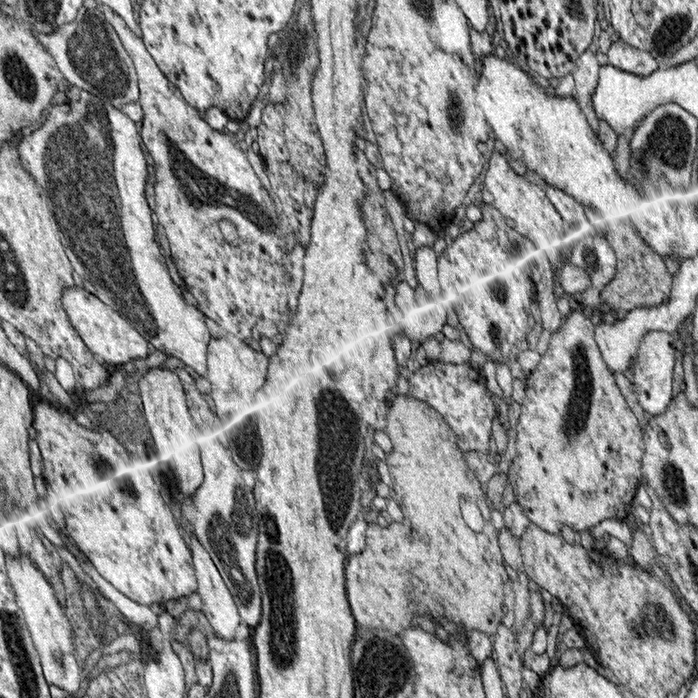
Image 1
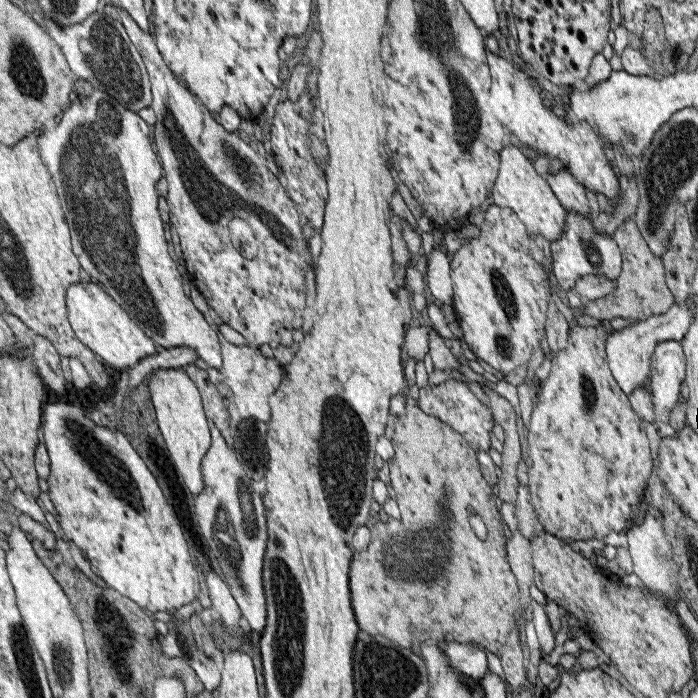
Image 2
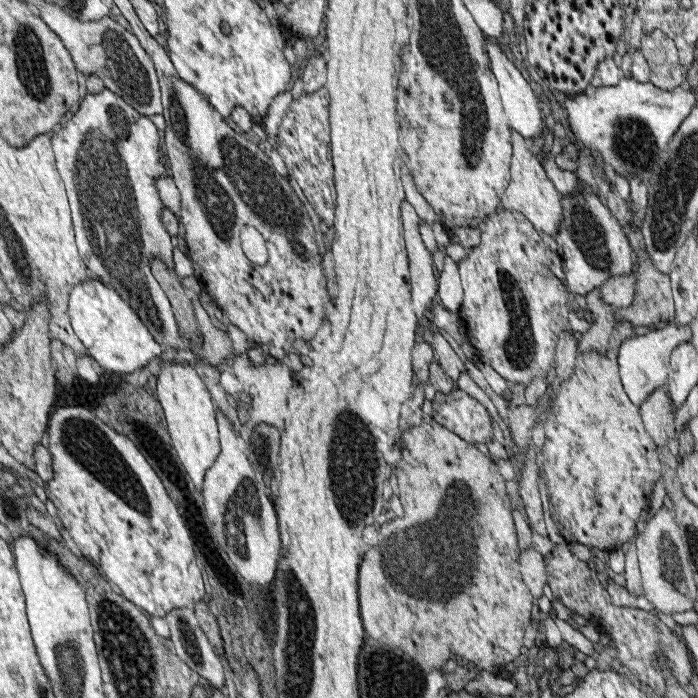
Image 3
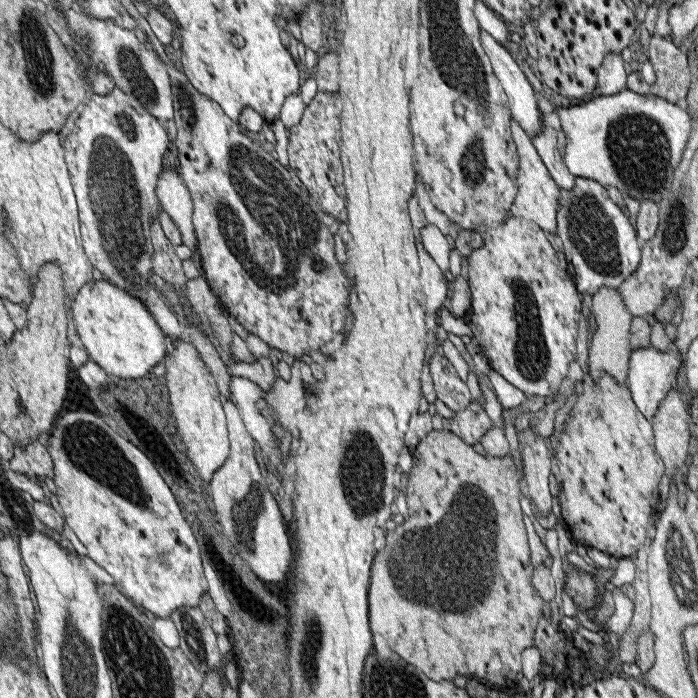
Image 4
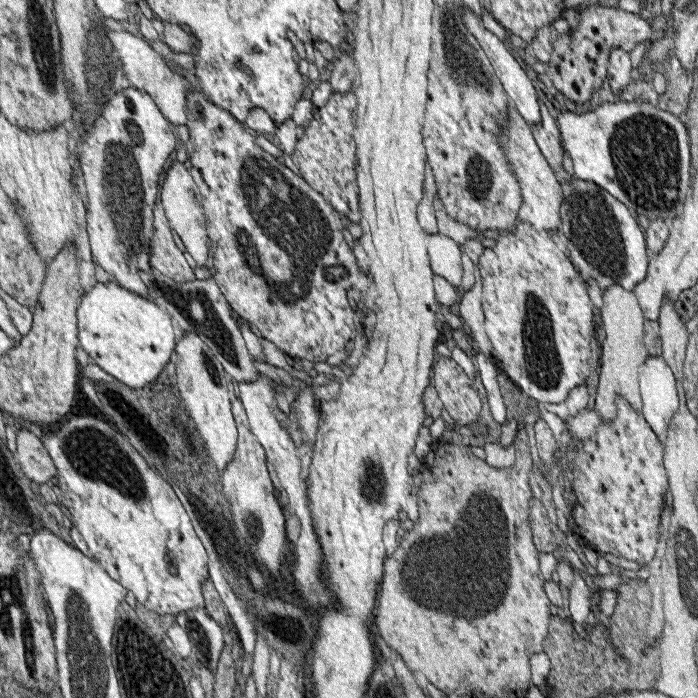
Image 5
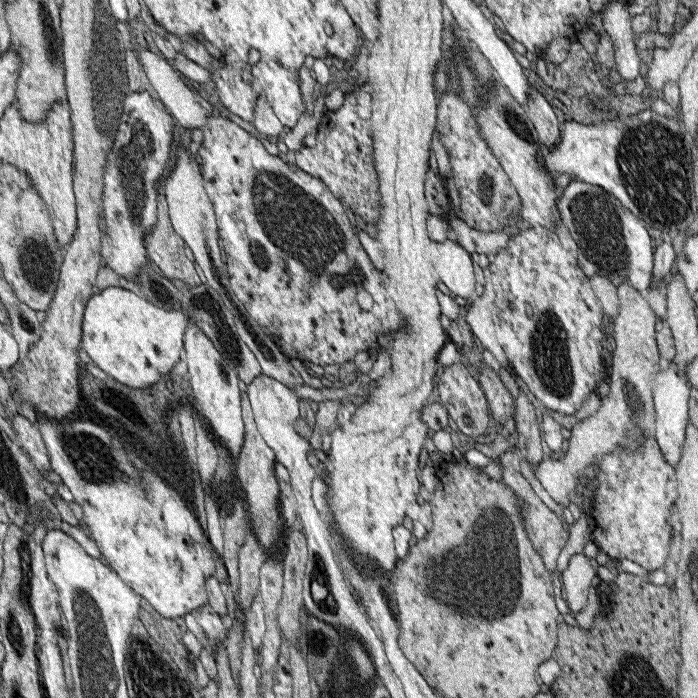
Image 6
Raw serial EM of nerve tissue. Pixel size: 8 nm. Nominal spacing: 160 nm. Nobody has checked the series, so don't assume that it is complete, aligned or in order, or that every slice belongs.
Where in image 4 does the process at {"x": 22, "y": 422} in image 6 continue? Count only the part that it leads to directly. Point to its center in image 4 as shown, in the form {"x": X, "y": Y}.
{"x": 37, "y": 459}

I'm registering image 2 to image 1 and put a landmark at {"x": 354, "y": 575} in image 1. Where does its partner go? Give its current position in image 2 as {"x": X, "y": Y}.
{"x": 351, "y": 577}

